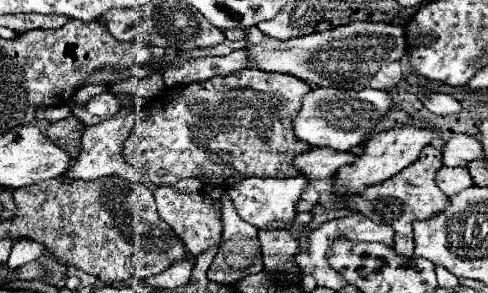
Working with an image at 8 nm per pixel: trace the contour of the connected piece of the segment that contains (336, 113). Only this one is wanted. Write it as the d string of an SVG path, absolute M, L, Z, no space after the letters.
M314 87L302 101L302 109L294 119L294 133L298 139L308 141L314 147L332 147L338 151L352 151L362 145L372 129L394 107L394 99L386 91L362 89L344 91L334 87Z

